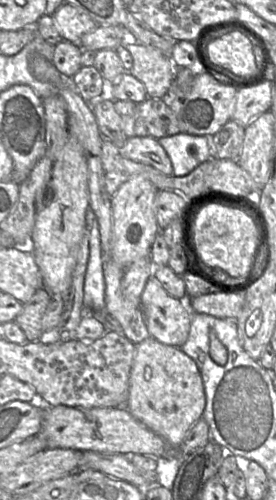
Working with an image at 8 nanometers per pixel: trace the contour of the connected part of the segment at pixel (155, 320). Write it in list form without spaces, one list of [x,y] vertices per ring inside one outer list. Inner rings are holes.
[[[153,276],[141,294],[140,309],[150,337],[180,348],[188,339],[191,308],[169,295]]]

